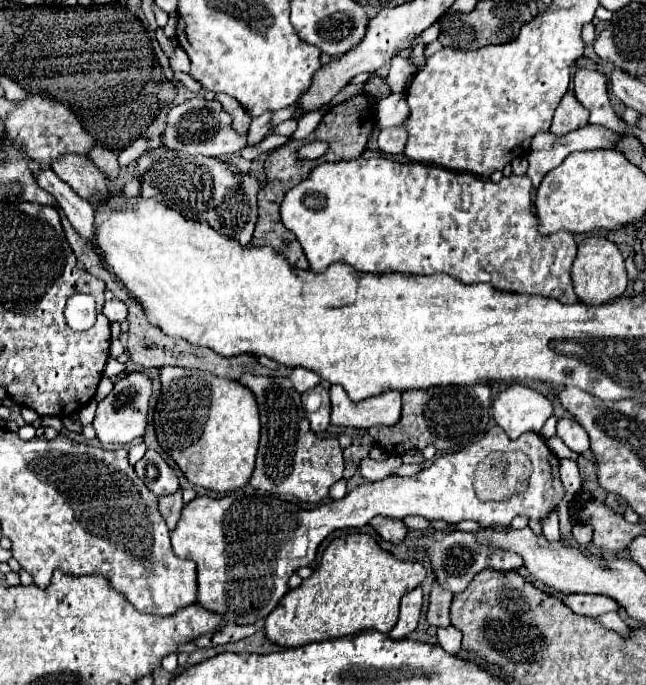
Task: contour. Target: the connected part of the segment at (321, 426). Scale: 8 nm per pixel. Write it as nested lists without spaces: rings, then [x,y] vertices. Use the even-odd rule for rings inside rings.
[[[315,386],[315,392],[321,396],[321,408],[313,414],[307,414],[309,422],[311,422],[311,430],[313,432],[325,432],[329,428],[329,414],[331,414],[331,402],[329,402],[329,392],[321,386]]]

